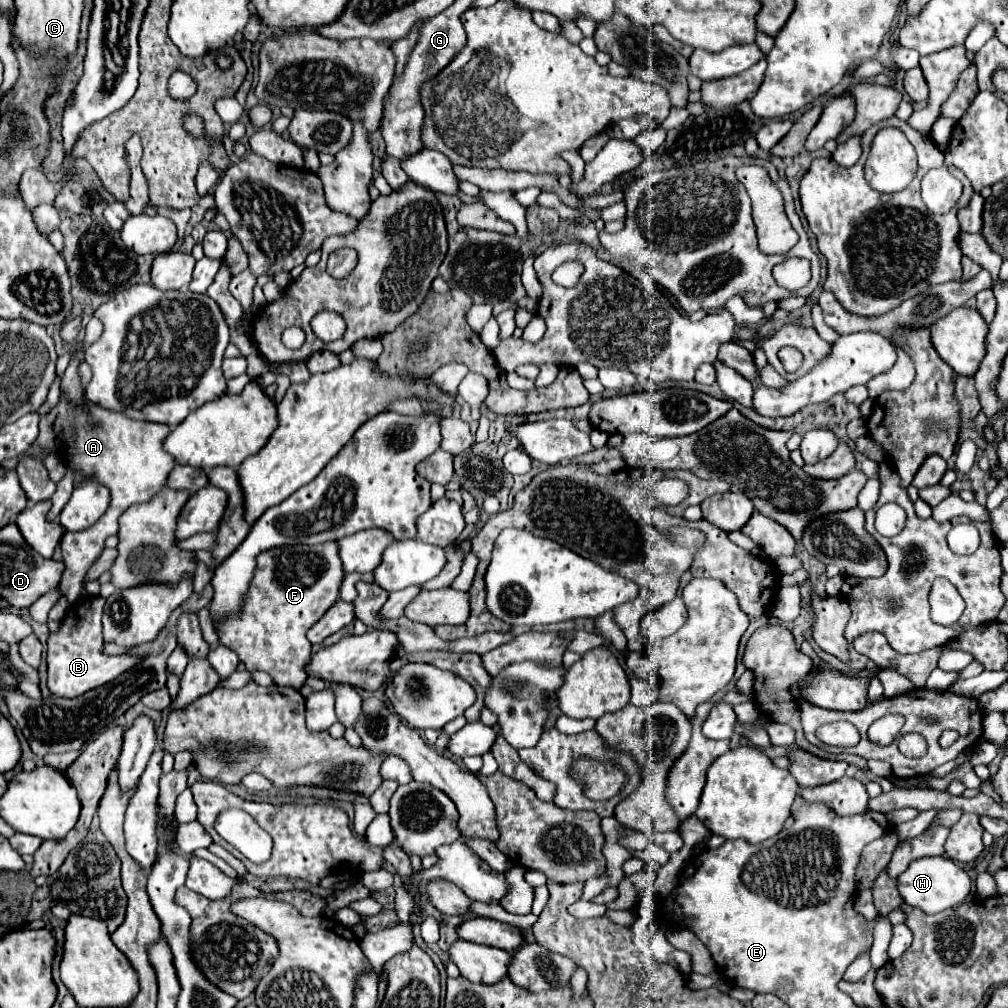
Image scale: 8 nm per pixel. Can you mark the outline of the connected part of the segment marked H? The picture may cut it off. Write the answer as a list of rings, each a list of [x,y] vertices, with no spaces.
[[[923,857],[909,863],[909,867],[897,877],[897,887],[903,901],[925,913],[939,913],[941,909],[961,905],[971,891],[969,875],[949,857]]]

